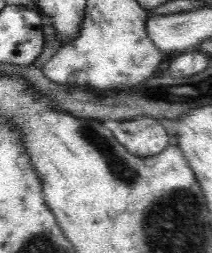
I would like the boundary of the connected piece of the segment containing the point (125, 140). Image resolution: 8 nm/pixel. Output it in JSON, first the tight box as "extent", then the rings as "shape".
{"extent":[102,116,170,159],"shape":[[[137,116],[123,122],[109,120],[102,124],[131,155],[142,159],[160,155],[170,145],[170,135],[163,128],[161,120],[149,116]]]}

